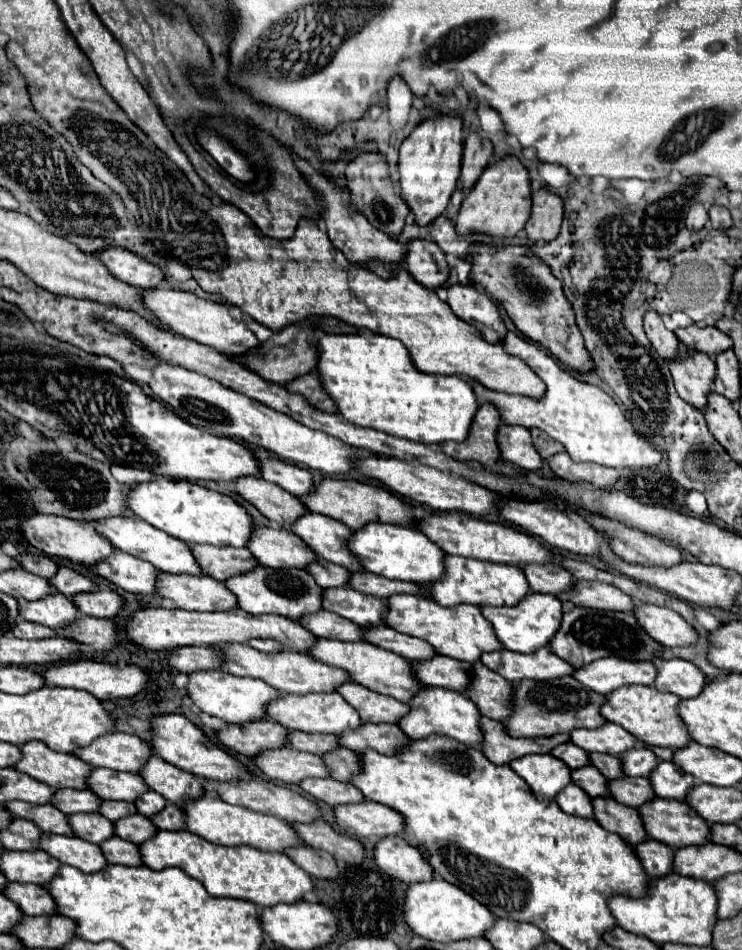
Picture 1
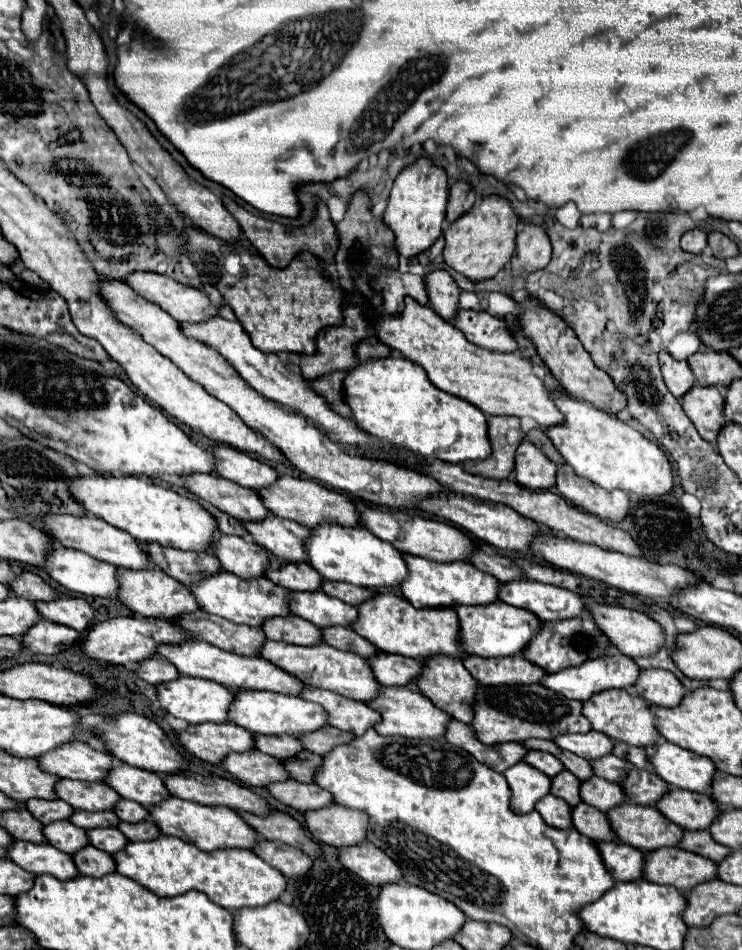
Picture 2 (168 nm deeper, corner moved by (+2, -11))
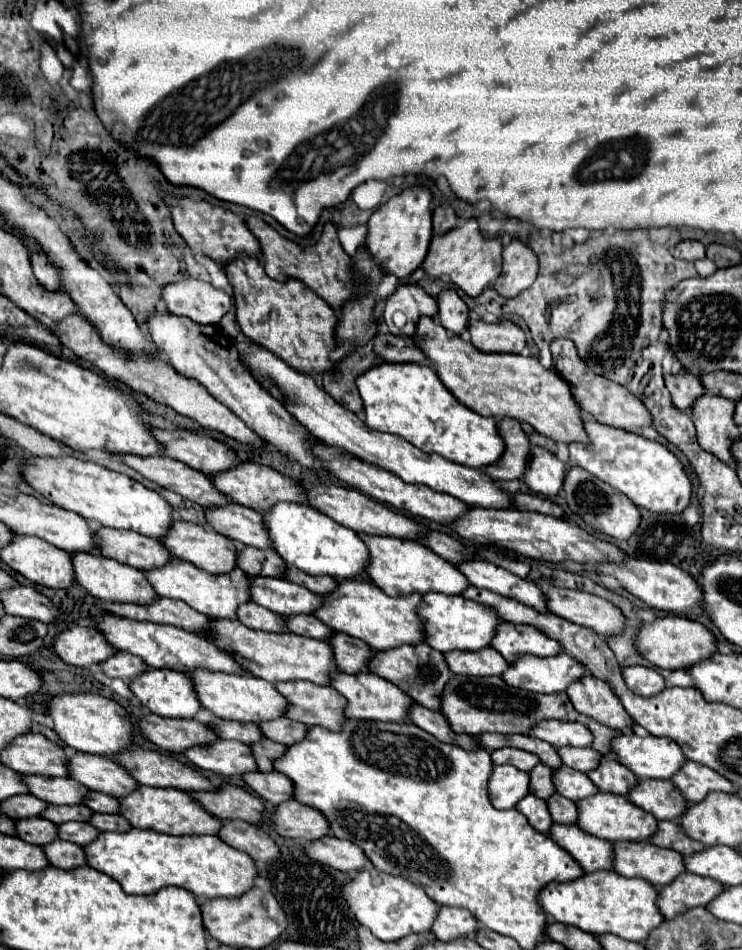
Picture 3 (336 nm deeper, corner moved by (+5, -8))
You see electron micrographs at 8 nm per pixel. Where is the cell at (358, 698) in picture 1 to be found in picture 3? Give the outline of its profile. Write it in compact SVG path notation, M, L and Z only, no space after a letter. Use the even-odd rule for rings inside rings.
M311 681L277 683L277 691L289 701L287 717L309 727L319 725L329 731L339 731L347 721L347 699L333 687L321 687Z

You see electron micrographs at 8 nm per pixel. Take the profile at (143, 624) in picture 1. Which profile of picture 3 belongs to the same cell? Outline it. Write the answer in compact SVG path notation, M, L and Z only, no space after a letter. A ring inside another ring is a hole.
M75 625L55 637L55 651L69 665L91 667L93 663L107 661L117 649L97 627Z

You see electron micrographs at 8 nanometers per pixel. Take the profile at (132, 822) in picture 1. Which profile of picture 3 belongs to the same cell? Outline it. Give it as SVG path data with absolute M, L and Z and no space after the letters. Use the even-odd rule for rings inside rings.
M69 821L59 825L59 839L77 843L81 847L93 843L99 837L99 831L91 825L91 823L77 823L77 821Z

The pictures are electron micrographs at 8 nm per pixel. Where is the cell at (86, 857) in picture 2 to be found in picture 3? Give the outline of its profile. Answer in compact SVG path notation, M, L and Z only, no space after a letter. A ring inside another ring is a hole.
M63 839L55 841L55 845L45 845L43 851L45 851L49 863L59 869L77 869L77 867L87 865L85 849L75 843L63 841Z

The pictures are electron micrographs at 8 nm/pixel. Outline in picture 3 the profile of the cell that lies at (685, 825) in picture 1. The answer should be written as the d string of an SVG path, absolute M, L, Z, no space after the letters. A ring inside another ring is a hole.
M597 793L595 797L589 797L587 801L579 801L579 827L587 833L607 839L611 843L615 841L647 841L657 833L657 819L651 813L645 813L627 797L613 795L613 793Z

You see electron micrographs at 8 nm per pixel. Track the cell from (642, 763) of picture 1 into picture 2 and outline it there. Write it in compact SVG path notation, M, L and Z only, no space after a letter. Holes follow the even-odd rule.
M610 754L610 756L602 756L602 760L590 760L590 766L594 768L594 774L610 780L610 782L618 782L622 780L624 772L628 770L628 762Z

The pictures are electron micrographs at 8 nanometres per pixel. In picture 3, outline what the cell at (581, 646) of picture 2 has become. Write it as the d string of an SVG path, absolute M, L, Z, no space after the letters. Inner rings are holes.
M501 623L491 647L495 647L509 663L515 663L521 655L553 657L563 651L559 641L547 637L533 625L519 623Z

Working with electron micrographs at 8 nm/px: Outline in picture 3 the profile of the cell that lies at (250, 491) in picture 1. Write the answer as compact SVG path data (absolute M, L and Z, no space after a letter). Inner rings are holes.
M121 455L129 467L139 471L143 477L155 481L157 485L175 491L183 495L189 501L199 503L201 507L223 507L229 505L229 497L221 493L211 477L205 473L191 469L183 461L175 461L171 457L131 457L131 455Z

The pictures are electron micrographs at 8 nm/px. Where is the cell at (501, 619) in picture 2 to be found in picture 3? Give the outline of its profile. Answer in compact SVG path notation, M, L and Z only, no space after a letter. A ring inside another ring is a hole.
M429 593L423 597L425 603L419 607L419 615L425 621L427 629L427 645L433 649L447 651L479 651L491 647L497 627L503 623L499 613L491 605L481 605L477 601L465 597L443 597L441 593Z

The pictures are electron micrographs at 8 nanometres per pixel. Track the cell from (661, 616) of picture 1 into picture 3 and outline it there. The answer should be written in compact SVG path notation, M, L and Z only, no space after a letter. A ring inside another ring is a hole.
M549 587L547 605L551 605L551 613L559 615L577 625L589 627L601 637L615 637L625 631L625 615L611 601L605 601L597 595L573 589Z

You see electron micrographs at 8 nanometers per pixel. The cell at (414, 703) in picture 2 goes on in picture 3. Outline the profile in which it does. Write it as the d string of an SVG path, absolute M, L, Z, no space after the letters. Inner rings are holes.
M339 673L335 677L333 685L343 697L347 697L349 705L345 709L345 715L349 719L363 719L363 721L383 721L383 723L407 723L409 721L409 711L413 707L413 699L401 691L397 685L391 681L383 681L383 677L375 677L375 673L359 673L359 675L349 675L349 673Z

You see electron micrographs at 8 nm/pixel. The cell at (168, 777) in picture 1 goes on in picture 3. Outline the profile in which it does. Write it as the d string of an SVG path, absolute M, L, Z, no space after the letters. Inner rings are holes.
M75 753L71 757L69 769L71 777L87 785L91 791L101 791L117 799L133 793L139 787L139 783L127 773L127 769L109 757Z

